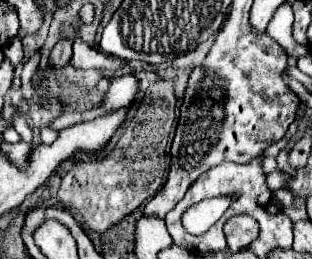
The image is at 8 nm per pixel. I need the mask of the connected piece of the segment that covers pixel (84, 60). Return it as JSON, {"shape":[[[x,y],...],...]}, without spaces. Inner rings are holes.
{"shape":[[[75,22],[75,38],[73,38],[73,58],[71,64],[75,68],[102,68],[108,70],[121,70],[125,66],[131,66],[129,62],[123,62],[121,58],[113,58],[113,56],[105,56],[102,52],[91,50],[87,46],[87,42],[81,40],[79,36],[79,22]]]}

